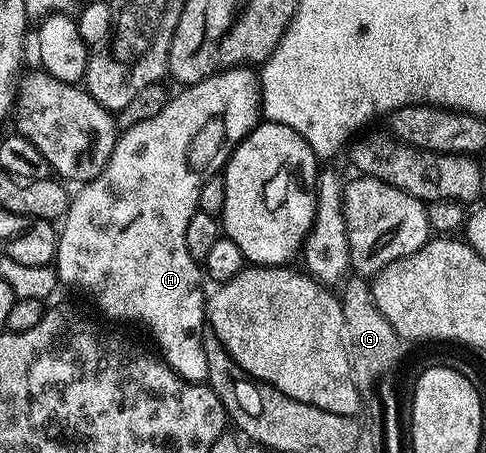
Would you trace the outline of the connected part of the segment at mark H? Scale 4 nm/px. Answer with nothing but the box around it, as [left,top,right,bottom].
[54,67,261,383]

